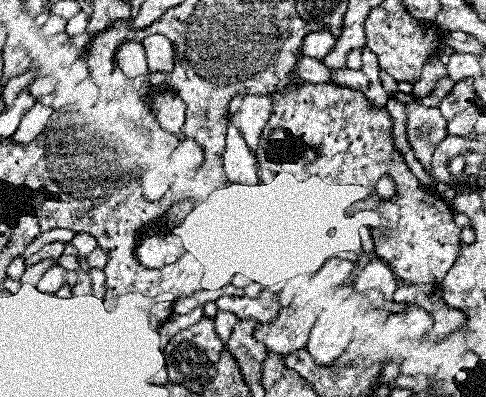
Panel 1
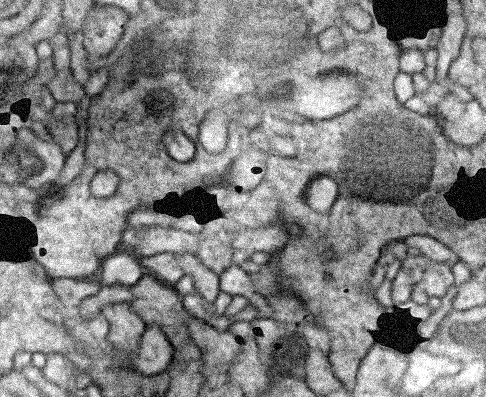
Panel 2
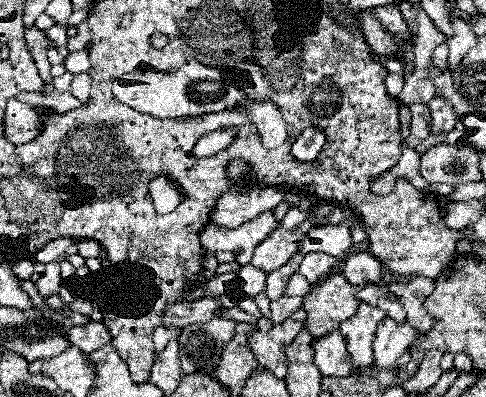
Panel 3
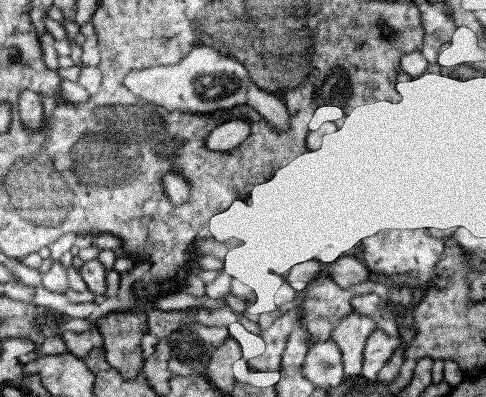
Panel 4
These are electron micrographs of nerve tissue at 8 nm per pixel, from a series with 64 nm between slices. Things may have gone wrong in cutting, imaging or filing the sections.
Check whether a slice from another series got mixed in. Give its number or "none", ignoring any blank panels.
none

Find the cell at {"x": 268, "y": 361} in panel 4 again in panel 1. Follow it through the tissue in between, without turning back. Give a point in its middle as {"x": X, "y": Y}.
{"x": 250, "y": 354}

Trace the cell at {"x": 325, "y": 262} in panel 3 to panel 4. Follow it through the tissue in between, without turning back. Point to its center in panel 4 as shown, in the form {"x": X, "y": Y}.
{"x": 302, "y": 272}

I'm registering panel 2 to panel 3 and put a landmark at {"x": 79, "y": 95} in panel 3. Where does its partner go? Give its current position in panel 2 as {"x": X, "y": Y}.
{"x": 406, "y": 95}

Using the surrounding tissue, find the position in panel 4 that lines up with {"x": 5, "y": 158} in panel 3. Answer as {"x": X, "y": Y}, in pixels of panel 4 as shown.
{"x": 15, "y": 152}

